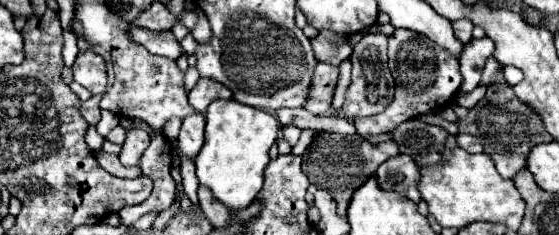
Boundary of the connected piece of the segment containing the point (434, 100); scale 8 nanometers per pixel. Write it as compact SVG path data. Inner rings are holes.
M395 30L389 36L389 68L397 82L395 98L385 108L385 112L371 118L359 118L353 122L361 136L387 134L405 120L417 118L425 112L445 106L447 102L453 100L463 80L459 72L459 60L455 60L443 48L439 48L437 44L433 44L431 40L413 30Z

